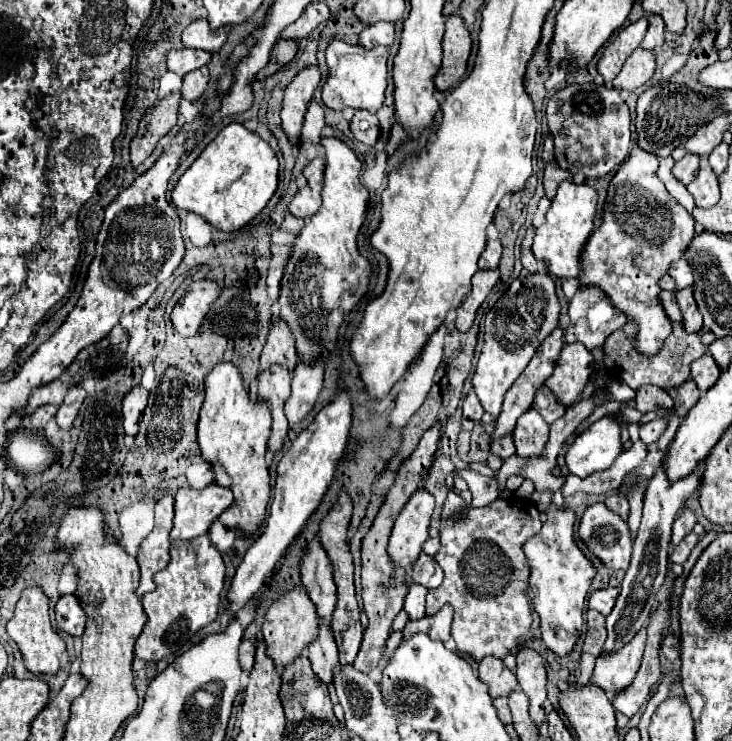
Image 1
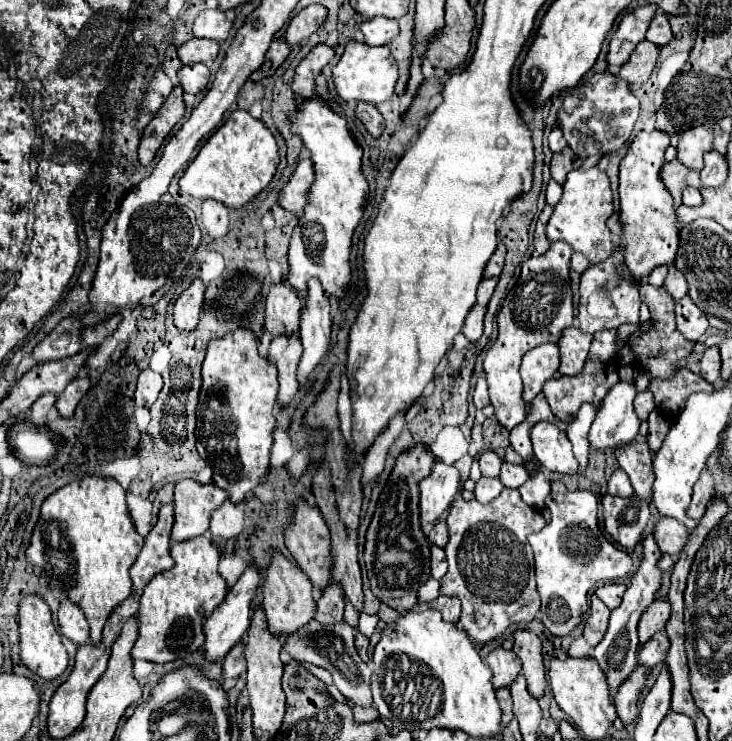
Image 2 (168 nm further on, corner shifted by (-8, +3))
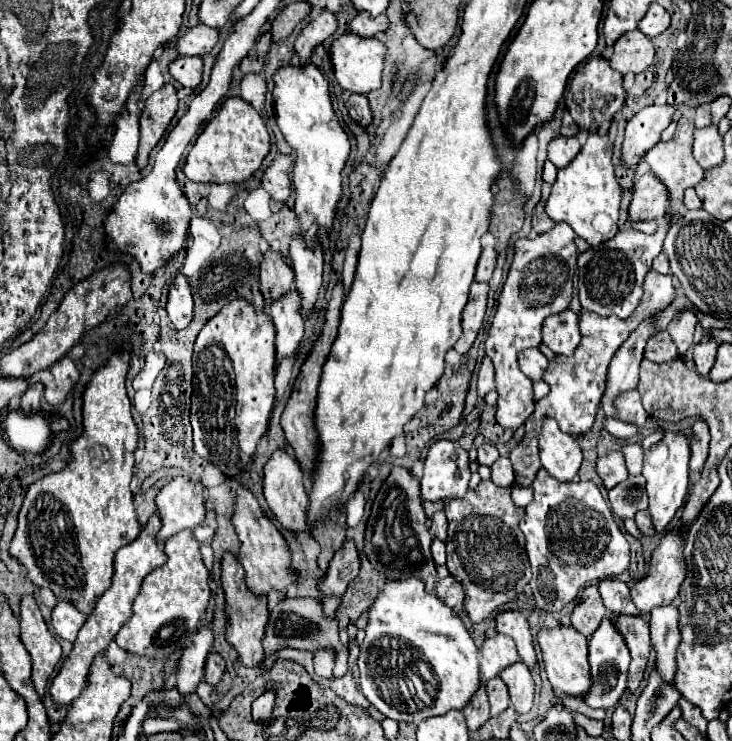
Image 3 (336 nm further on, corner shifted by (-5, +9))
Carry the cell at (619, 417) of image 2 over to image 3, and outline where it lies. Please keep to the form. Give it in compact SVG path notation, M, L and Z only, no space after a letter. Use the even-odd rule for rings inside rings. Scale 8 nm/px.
M651 318L629 336L629 340L621 346L621 350L613 356L609 370L607 370L607 386L603 394L603 410L607 418L617 418L615 398L621 392L635 390L639 384L639 364L643 360L643 348L647 340L653 336Z

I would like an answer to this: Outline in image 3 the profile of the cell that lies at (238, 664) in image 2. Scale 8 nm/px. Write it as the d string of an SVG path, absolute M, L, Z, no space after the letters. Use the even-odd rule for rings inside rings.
M211 652L209 658L207 658L207 664L205 664L205 680L211 686L215 686L221 680L223 672L225 672L225 660L223 660L223 656L217 654L217 652Z

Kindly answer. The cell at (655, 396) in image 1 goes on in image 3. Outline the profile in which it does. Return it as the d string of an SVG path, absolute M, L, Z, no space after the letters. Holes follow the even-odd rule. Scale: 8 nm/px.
M629 390L625 392L625 396L617 396L617 410L621 412L621 416L617 418L623 422L633 422L639 428L643 428L647 422L647 412L641 404L641 394L637 390Z

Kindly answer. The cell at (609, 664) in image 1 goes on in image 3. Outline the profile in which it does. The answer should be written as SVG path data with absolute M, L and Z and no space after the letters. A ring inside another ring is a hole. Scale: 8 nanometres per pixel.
M679 528L671 530L663 540L661 544L655 548L653 552L653 558L651 558L651 566L649 566L649 572L643 580L639 580L633 588L631 588L631 598L637 606L637 610L641 614L649 614L653 608L657 606L667 606L667 604L673 604L673 600L677 598L677 592L679 592L679 586L681 582L685 580L685 558L683 558L683 536L679 532Z

